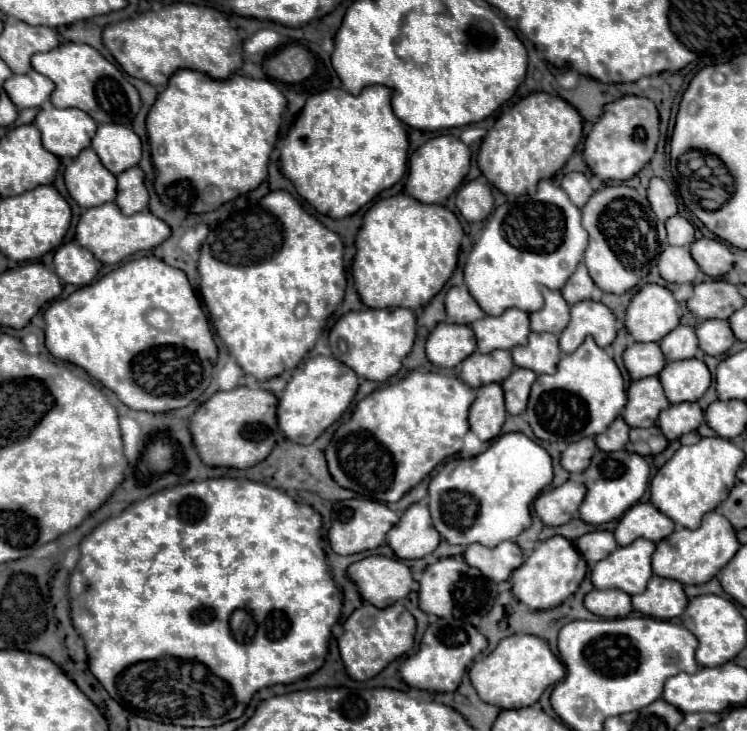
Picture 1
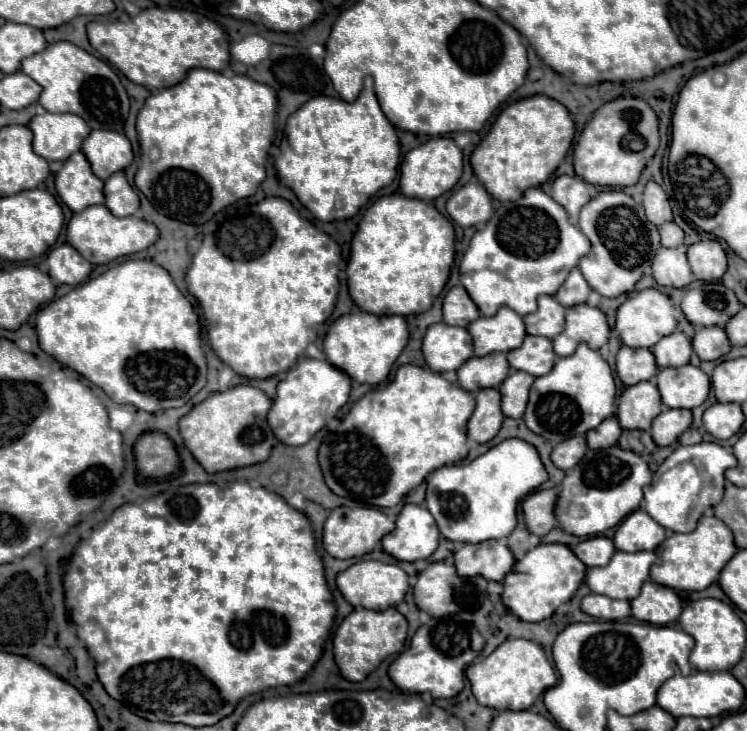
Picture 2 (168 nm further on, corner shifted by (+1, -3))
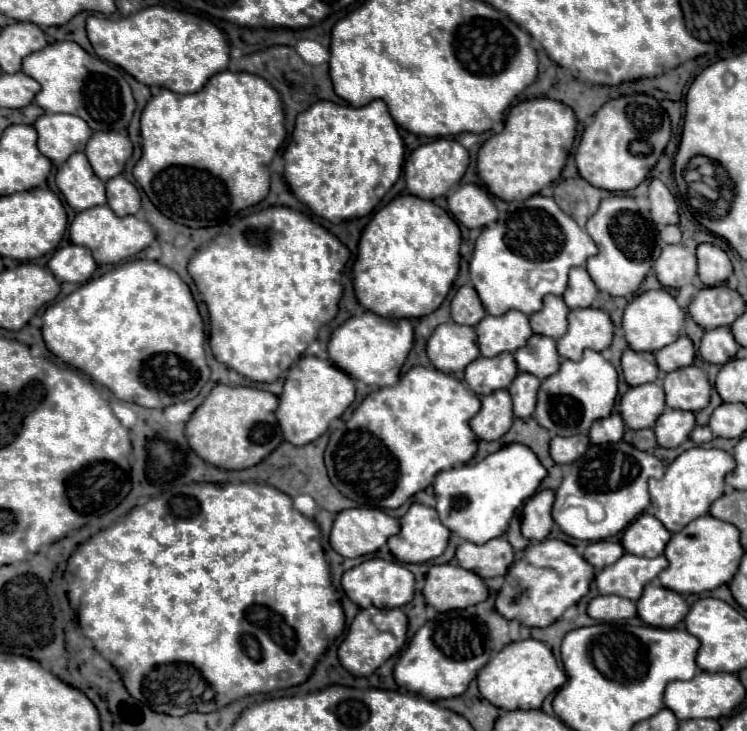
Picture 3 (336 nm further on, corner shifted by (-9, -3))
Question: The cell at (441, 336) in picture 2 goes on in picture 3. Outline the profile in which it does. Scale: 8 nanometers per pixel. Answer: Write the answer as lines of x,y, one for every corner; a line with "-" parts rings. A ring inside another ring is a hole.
454,321
438,325
426,343
426,353
438,371
464,371
480,355
474,327
454,325

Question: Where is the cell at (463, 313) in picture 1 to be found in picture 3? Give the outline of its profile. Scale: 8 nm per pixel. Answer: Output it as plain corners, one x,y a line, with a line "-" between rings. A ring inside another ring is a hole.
462,285
456,291
456,295
450,303
450,309
452,309
452,319
460,325
472,325
474,327
486,315
486,311
480,303
480,297
472,285

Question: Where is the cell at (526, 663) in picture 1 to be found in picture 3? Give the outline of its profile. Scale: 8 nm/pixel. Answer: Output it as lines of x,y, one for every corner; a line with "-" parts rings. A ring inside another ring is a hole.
526,639
510,643
496,653
478,673
476,681
482,697
500,709
540,709
546,695
558,691
566,683
566,673
558,667
552,651
542,641

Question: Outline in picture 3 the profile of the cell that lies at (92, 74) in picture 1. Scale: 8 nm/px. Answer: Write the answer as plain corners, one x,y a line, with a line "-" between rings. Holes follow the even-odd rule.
56,41
46,45
38,53
30,53
22,59
22,71
40,83
40,91
34,103
46,113
70,113
82,117
92,131
118,131
126,133
126,127
136,109
130,85
122,73
106,61
92,57
74,41

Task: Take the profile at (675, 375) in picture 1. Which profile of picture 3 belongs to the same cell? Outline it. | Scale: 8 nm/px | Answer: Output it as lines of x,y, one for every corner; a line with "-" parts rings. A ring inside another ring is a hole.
682,367
666,373
664,395
666,405
672,409
700,411
710,403
710,383
700,367

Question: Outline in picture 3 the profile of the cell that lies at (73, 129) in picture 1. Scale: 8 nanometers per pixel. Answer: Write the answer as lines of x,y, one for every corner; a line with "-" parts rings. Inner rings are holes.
42,115
36,119
38,149
52,163
60,165
70,153
84,151
92,129
76,115

